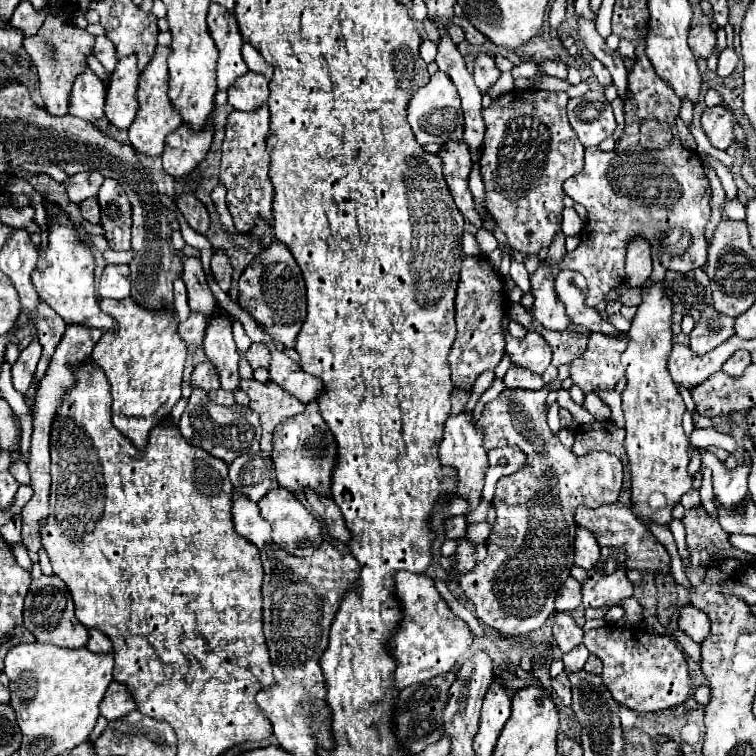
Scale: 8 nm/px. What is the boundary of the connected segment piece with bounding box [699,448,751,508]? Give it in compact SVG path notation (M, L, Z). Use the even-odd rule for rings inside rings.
M705 448L699 450L699 456L701 456L701 466L713 470L713 490L717 500L725 508L739 506L747 494L747 478L751 472L751 464L743 462L737 468L727 468L723 460L719 460Z

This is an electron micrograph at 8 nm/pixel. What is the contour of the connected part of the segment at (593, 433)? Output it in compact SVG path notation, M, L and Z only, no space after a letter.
M595 422L595 424L581 424L575 430L575 444L573 452L575 454L587 454L593 450L603 450L609 454L615 454L623 462L625 474L629 474L629 462L627 462L627 452L623 446L625 430L617 428L615 424L609 422Z

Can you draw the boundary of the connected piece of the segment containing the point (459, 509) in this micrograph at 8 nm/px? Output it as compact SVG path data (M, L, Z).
M453 498L445 510L447 510L447 514L449 514L449 516L467 514L467 500L465 500L465 498Z

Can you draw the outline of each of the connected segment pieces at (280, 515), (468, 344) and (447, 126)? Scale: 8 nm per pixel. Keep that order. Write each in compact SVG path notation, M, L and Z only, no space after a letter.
M275 488L267 492L259 500L259 510L273 528L273 542L285 552L293 556L311 556L313 550L317 550L317 546L323 542L323 524L289 490Z
M485 256L463 258L461 278L459 278L459 288L455 298L457 336L447 356L455 388L471 388L475 384L475 378L483 370L493 370L499 364L505 352L505 340L501 330L501 318L505 314L505 308L507 304L505 304L503 280L491 268L489 260Z
M441 70L431 76L427 86L415 92L415 96L409 100L407 110L407 120L419 144L443 144L449 140L459 142L463 138L463 108L459 102L459 94L455 90L455 84Z

